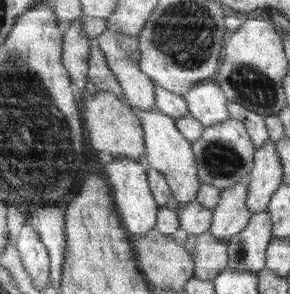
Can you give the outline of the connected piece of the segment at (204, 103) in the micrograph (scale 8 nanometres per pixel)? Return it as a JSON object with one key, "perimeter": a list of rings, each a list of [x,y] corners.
{"perimeter":[[[203,81],[194,86],[185,96],[190,114],[204,127],[229,120],[228,98],[215,81]]]}

